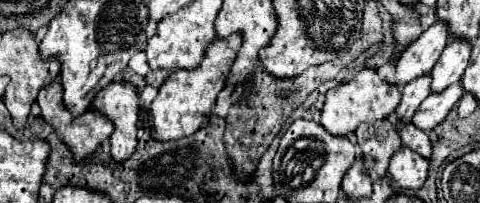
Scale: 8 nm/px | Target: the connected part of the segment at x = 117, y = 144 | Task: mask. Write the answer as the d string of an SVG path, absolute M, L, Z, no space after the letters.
M114 81L96 93L92 109L114 123L114 133L110 135L110 157L116 163L126 161L136 151L140 111L136 89L126 81Z

